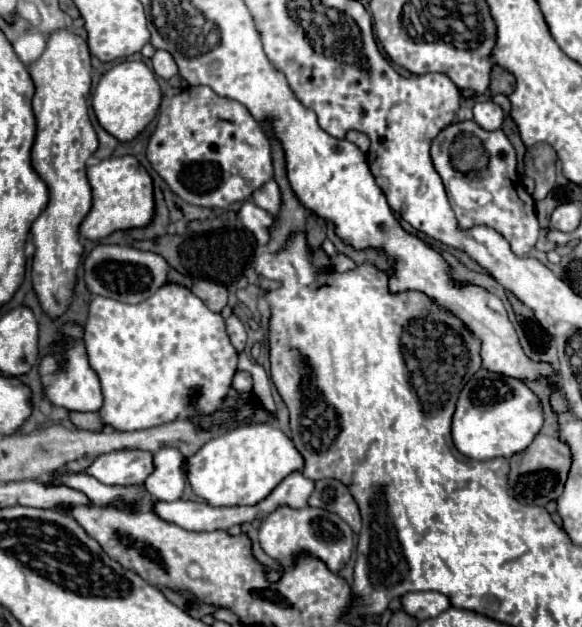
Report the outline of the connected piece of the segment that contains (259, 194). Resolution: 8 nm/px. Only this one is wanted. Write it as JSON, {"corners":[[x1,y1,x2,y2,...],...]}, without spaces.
{"corners":[[267,181,267,183,263,183,263,187,259,187,259,191,253,191,251,201,255,205,261,205,261,209,269,211,271,215,275,215,279,211,279,203,281,203,281,191,275,181]]}

